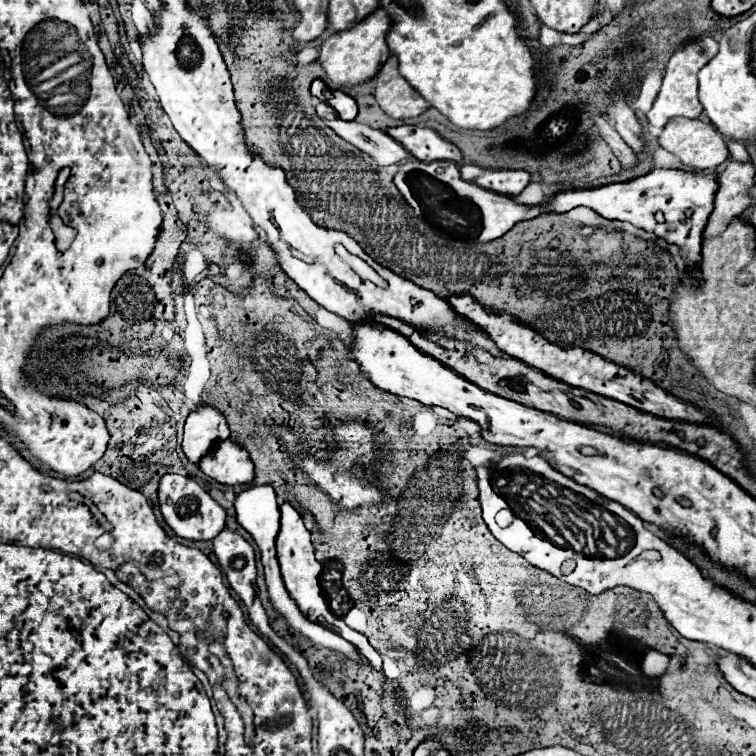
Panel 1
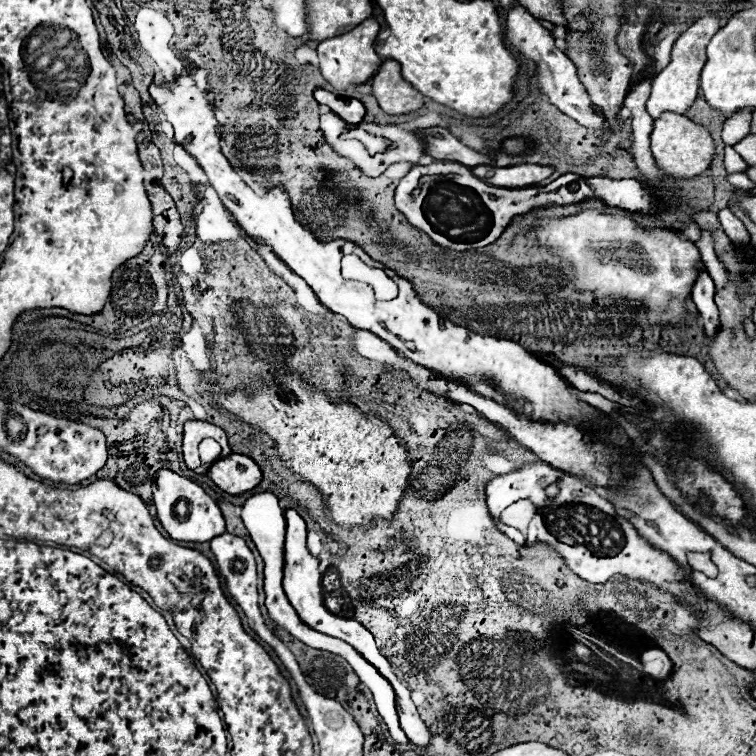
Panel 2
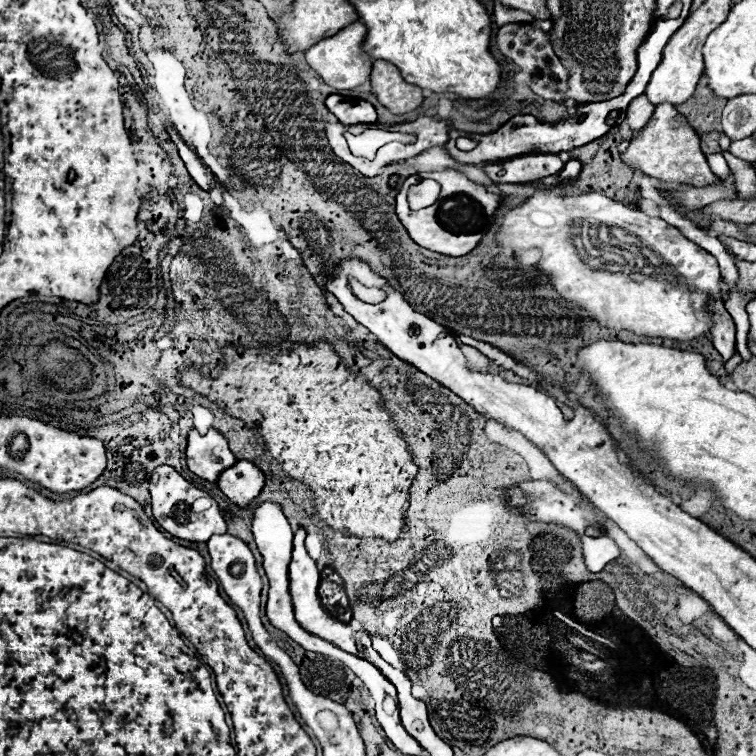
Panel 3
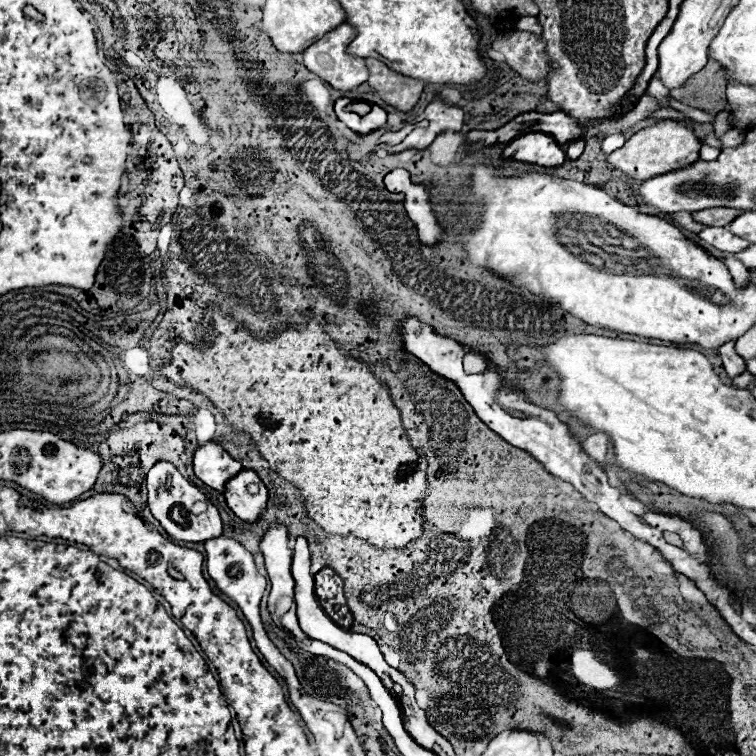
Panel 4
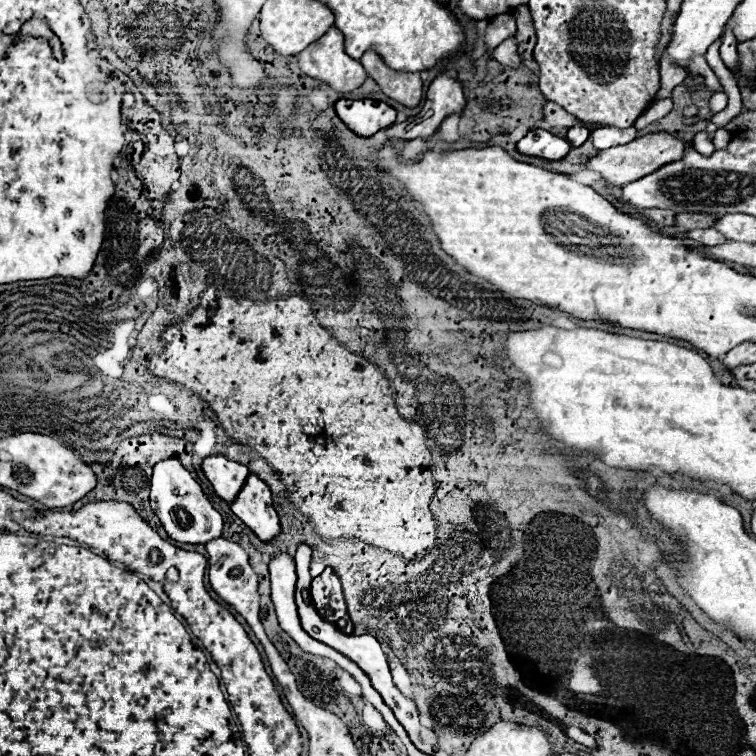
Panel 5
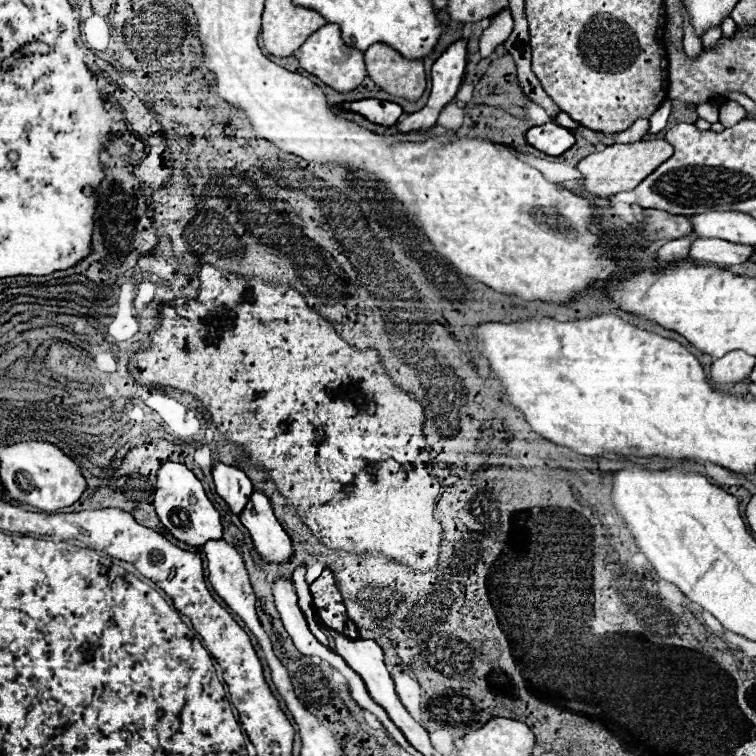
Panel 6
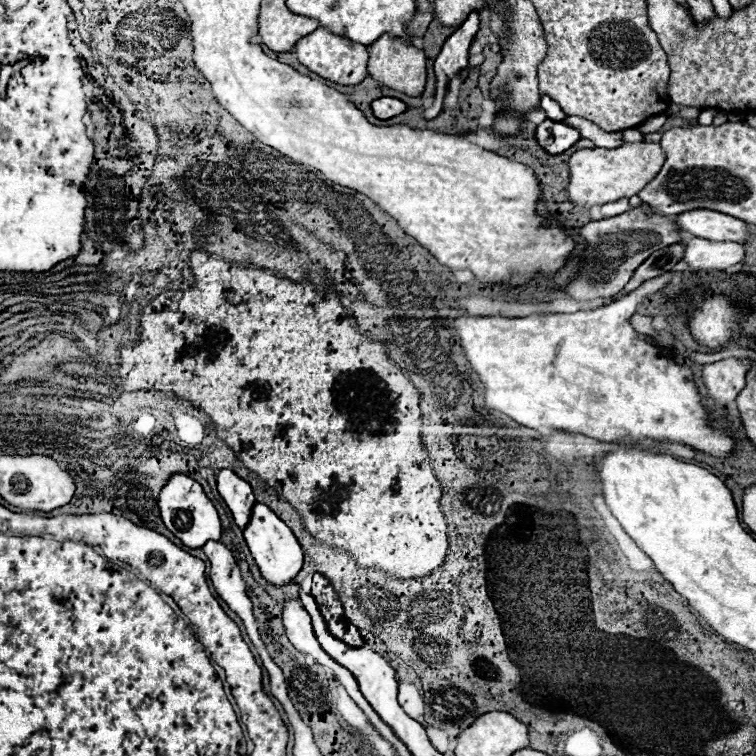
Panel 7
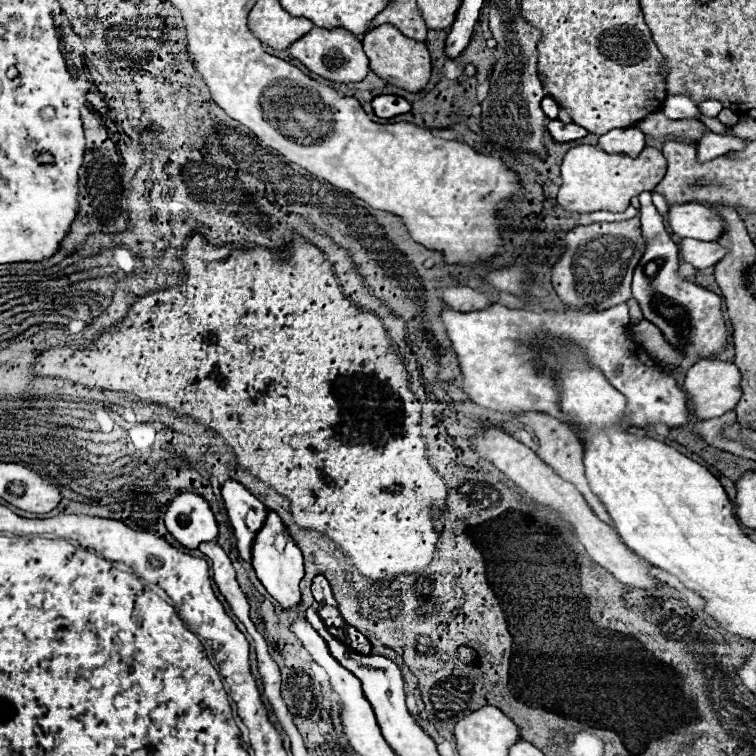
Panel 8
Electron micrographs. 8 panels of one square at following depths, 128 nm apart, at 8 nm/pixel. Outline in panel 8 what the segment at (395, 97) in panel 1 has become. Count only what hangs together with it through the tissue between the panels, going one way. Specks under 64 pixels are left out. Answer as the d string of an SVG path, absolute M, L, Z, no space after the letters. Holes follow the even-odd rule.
M382 24L374 30L368 32L362 40L364 52L370 58L370 70L378 74L380 78L388 80L396 88L408 90L408 92L420 92L430 78L430 54L428 48L416 40L406 38L396 26L392 24Z

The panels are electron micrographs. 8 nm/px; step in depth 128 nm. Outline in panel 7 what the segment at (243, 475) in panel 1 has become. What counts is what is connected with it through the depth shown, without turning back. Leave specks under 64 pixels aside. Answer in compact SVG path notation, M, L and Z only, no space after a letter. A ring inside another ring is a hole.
M260 502L254 504L250 522L244 528L244 538L246 538L246 544L248 544L252 556L254 556L256 564L258 564L262 576L270 584L276 584L276 586L288 584L300 572L300 568L302 568L300 544L298 544L296 536L292 534L292 530L266 504L260 504Z

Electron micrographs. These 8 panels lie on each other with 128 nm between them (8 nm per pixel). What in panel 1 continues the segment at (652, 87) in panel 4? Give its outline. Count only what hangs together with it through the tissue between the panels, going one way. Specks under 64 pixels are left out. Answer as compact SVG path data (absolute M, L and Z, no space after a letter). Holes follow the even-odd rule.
M672 118L658 136L658 142L692 170L716 168L730 156L726 138L712 124L700 120Z

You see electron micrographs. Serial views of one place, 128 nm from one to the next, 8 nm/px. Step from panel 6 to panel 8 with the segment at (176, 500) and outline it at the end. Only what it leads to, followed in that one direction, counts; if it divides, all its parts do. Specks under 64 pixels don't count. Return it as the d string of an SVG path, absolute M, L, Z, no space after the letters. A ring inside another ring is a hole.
M182 490L170 500L164 522L168 532L190 550L196 550L200 542L210 542L218 536L214 512L208 502L192 490Z

